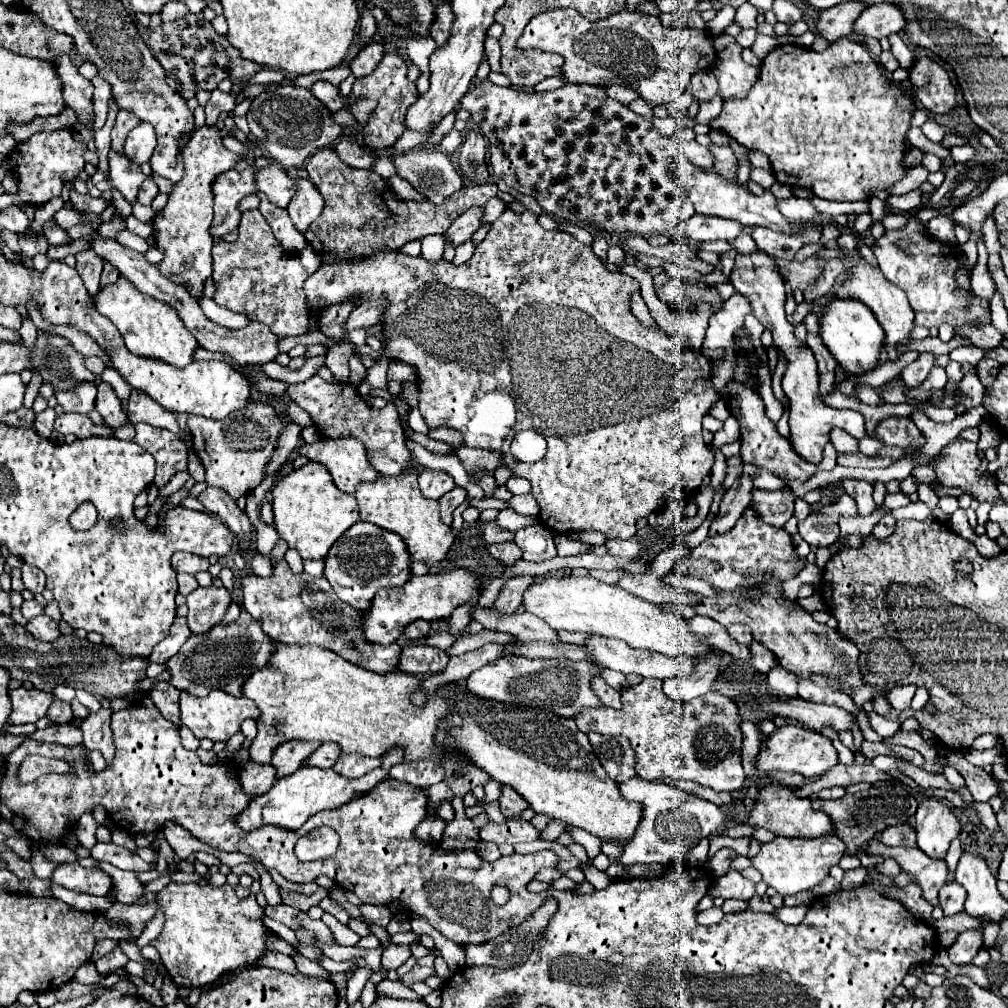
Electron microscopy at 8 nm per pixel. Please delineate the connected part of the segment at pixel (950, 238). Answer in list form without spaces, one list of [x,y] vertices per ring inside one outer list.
[[[938,214],[938,216],[934,216],[932,220],[930,220],[930,230],[932,230],[932,234],[934,236],[938,236],[942,242],[946,242],[946,244],[956,244],[956,236],[954,236],[954,222],[948,218],[948,216],[944,216],[944,214]]]

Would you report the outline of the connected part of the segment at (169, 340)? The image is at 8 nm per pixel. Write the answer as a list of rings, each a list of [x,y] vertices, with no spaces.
[[[120,276],[116,284],[100,290],[94,296],[94,304],[102,316],[106,316],[106,318],[110,318],[110,322],[114,322],[114,326],[120,330],[128,350],[136,356],[156,358],[156,360],[164,360],[176,368],[184,368],[194,360],[196,348],[200,348],[200,344],[196,344],[196,338],[186,330],[186,326],[176,316],[176,310],[172,310],[168,304],[162,304],[162,302],[138,292],[132,286],[132,282],[128,282],[128,278],[124,278],[124,276]]]

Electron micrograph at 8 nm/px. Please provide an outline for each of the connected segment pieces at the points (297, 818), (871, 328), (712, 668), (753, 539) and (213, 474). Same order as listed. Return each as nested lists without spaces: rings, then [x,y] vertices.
[[[390,750],[384,758],[382,758],[382,766],[368,772],[366,776],[358,778],[358,780],[348,780],[340,774],[336,774],[334,770],[322,770],[322,768],[298,768],[294,774],[284,776],[280,780],[276,780],[276,786],[272,786],[272,790],[268,790],[262,796],[256,796],[250,806],[240,812],[240,816],[236,818],[236,826],[244,832],[252,832],[260,826],[280,826],[286,830],[298,830],[310,816],[314,816],[316,812],[322,810],[332,810],[338,808],[346,802],[352,800],[354,794],[362,794],[372,790],[376,784],[380,784],[386,776],[388,770],[396,764],[396,762],[404,762],[404,752],[400,750]]]
[[[834,298],[830,304],[824,306],[820,314],[820,338],[824,340],[832,356],[838,360],[838,364],[852,374],[874,370],[880,350],[884,346],[884,330],[876,322],[872,310],[868,310],[868,306],[864,306],[862,302],[840,300],[840,298]]]
[[[718,654],[702,660],[702,664],[694,664],[692,674],[688,674],[688,678],[668,678],[664,680],[664,694],[674,698],[674,702],[690,702],[698,696],[704,696],[712,682],[718,678],[718,666],[724,658]]]
[[[747,508],[732,530],[706,538],[700,546],[692,548],[690,556],[682,556],[672,570],[678,576],[702,578],[716,590],[732,592],[736,588],[756,586],[766,578],[790,580],[804,568],[804,564],[806,560],[796,554],[788,532],[765,524],[755,510]]]
[[[250,402],[244,410],[232,412],[224,420],[188,416],[188,430],[194,436],[192,446],[204,464],[206,484],[222,486],[234,500],[250,494],[266,478],[266,466],[270,464],[282,428],[274,408],[262,402]]]

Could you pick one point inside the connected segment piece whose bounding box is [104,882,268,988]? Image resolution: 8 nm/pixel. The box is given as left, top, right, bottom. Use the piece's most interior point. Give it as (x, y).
(208, 931)

